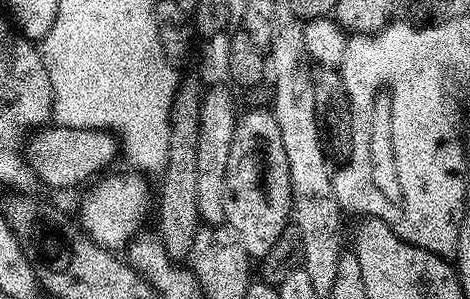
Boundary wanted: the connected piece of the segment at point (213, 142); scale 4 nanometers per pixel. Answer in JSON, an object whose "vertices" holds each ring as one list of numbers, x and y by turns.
{"vertices":[[207,86,202,92,200,137,196,145,196,205,199,220,206,225,221,224,226,217,224,177,228,173,228,149,232,141,236,118,236,110,234,111,234,103,230,97,231,88,226,87]]}

